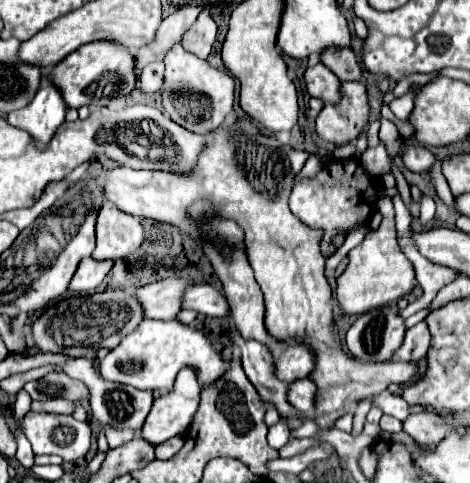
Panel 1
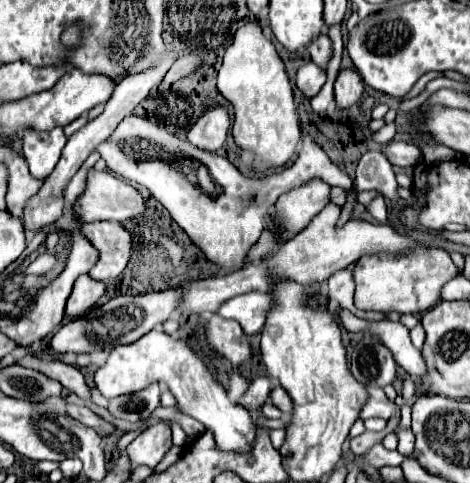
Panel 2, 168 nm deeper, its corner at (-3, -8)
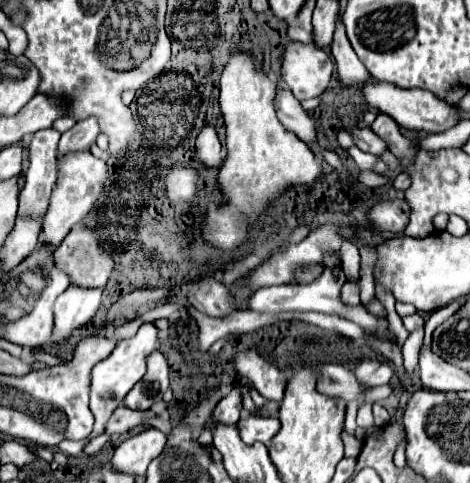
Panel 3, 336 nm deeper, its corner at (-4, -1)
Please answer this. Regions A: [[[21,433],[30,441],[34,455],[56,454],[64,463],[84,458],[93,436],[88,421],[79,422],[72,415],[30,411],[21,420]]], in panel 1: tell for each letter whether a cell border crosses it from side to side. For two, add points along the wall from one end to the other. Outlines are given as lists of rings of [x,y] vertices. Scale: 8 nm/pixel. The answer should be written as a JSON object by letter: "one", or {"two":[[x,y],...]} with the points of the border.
{"A":"one"}

